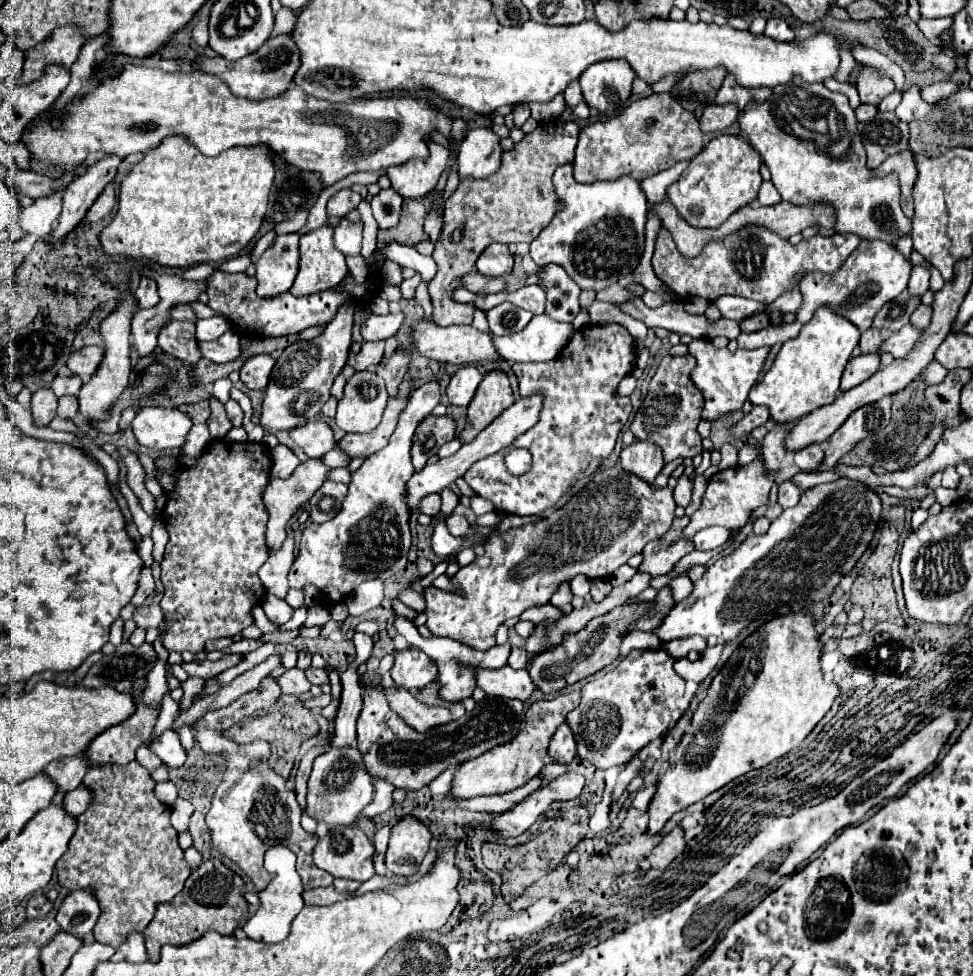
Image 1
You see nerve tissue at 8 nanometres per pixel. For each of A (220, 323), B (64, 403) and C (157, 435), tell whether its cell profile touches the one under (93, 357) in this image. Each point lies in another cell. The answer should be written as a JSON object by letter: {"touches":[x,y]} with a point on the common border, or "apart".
{"A":"apart","B":"apart","C":"apart"}

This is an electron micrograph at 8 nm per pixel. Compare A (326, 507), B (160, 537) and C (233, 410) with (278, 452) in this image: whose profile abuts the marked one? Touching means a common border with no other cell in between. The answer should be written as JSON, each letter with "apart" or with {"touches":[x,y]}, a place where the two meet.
{"A":"apart","B":"apart","C":"apart"}

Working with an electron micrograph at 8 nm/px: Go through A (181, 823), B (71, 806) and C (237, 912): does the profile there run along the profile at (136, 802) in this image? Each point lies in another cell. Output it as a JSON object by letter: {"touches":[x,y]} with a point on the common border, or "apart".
{"A":{"touches":[171,823]},"B":{"touches":[91,798]},"C":{"touches":[166,902]}}

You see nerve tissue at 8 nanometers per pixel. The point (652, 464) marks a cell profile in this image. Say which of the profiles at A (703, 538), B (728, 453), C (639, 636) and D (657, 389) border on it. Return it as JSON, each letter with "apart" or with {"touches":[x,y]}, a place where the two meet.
{"A":"apart","B":"apart","C":"apart","D":{"touches":[654,445]}}

